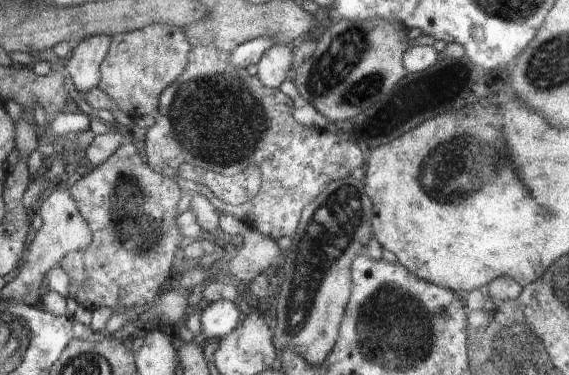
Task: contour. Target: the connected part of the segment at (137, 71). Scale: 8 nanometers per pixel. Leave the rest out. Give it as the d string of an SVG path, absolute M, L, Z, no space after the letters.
M151 24L124 33L124 35L114 35L114 37L111 37L108 54L100 65L101 77L98 88L108 93L114 99L114 103L118 105L118 110L128 114L132 119L140 115L156 114L162 91L182 75L191 49L192 47L188 44L182 29L174 27L174 25Z

